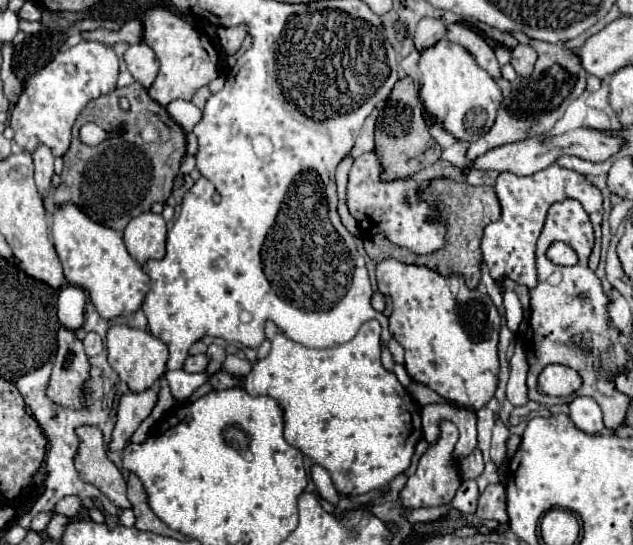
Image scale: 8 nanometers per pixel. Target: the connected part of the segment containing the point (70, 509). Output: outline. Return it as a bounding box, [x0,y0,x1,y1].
[54,496,80,516]

